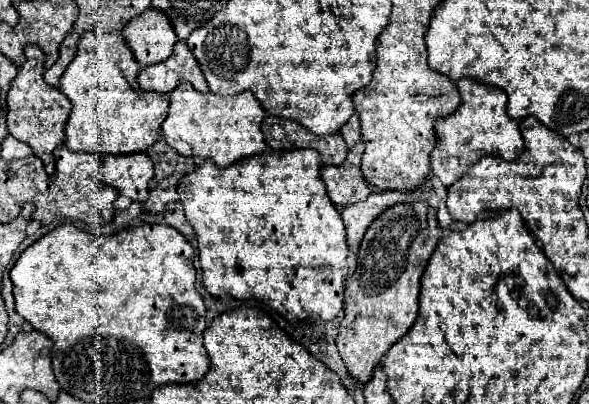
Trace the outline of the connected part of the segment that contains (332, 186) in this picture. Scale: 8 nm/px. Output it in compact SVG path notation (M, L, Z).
M359 142L349 150L349 154L341 166L323 166L321 168L321 178L325 182L327 194L337 208L363 202L371 194L371 188L367 186L367 182L361 174L361 168L359 168L363 150L365 150L365 146L363 146L363 142Z

